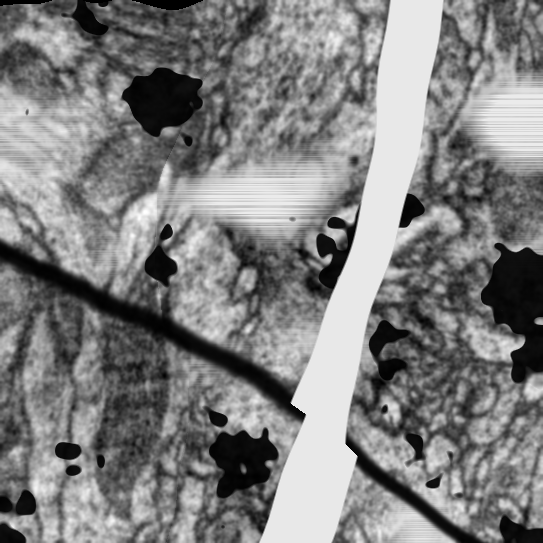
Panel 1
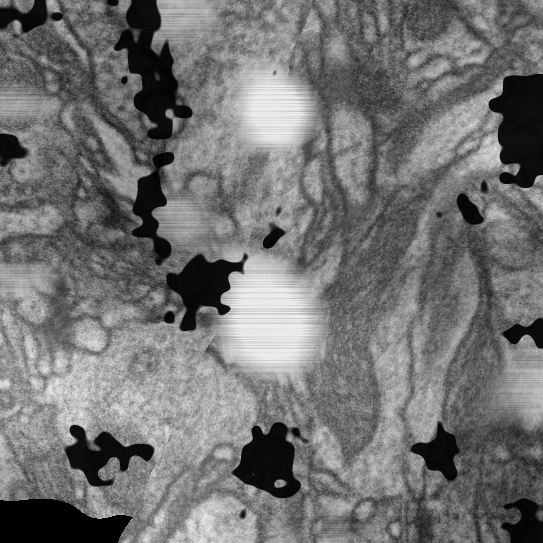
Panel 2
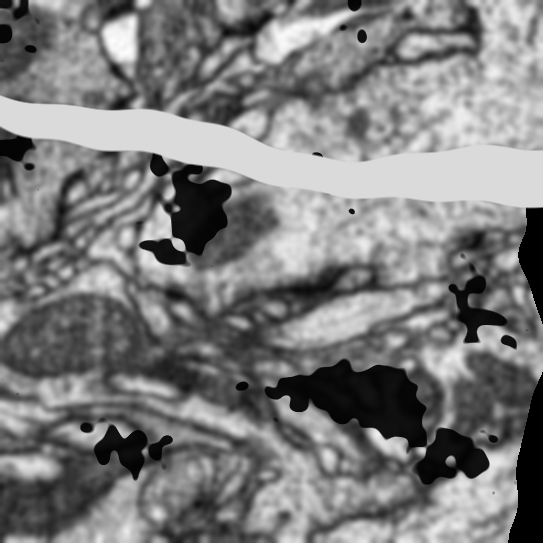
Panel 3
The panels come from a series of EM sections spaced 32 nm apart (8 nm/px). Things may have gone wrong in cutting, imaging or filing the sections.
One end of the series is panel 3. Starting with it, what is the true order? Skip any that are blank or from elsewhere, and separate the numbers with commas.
3, 2, 1

